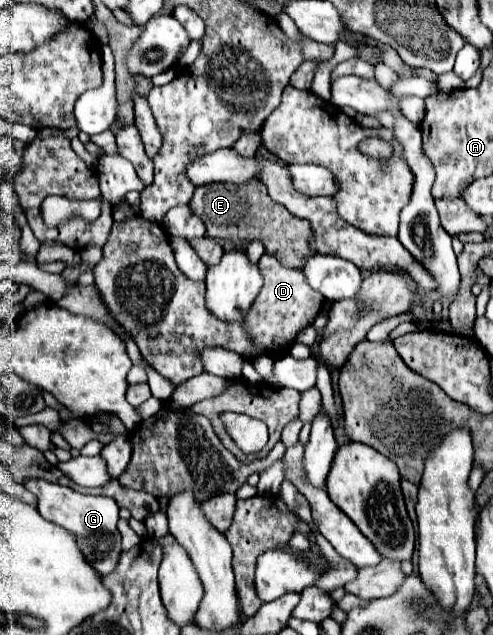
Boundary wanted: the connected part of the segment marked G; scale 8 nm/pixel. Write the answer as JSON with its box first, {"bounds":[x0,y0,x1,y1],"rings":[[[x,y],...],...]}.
{"bounds":[25,480,121,576],"rings":[[[27,480],[25,488],[37,496],[39,512],[43,518],[71,530],[77,536],[79,548],[83,550],[87,562],[101,576],[107,576],[109,572],[115,570],[119,556],[121,556],[121,536],[117,530],[119,506],[115,500],[103,498],[103,496],[85,496],[85,494],[79,494],[79,492],[67,488],[67,486],[51,484],[47,480]]]}

